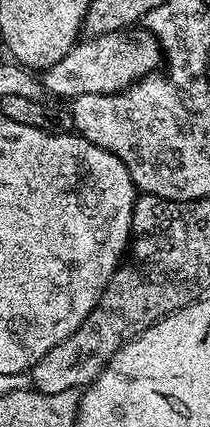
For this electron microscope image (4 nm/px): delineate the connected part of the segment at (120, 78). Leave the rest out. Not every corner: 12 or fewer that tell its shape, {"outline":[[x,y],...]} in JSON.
{"outline":[[143,27],[77,40],[43,70],[56,99],[120,93],[161,65]]}

